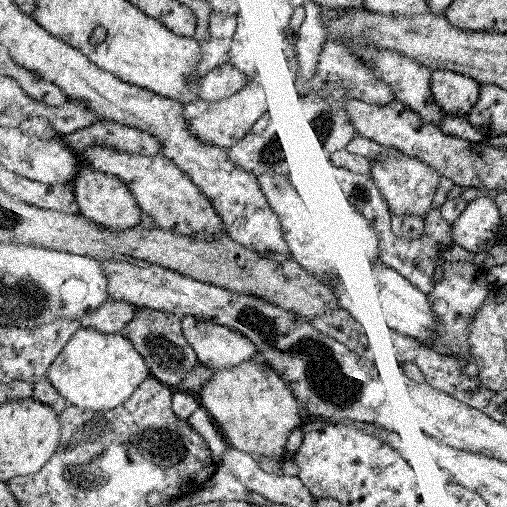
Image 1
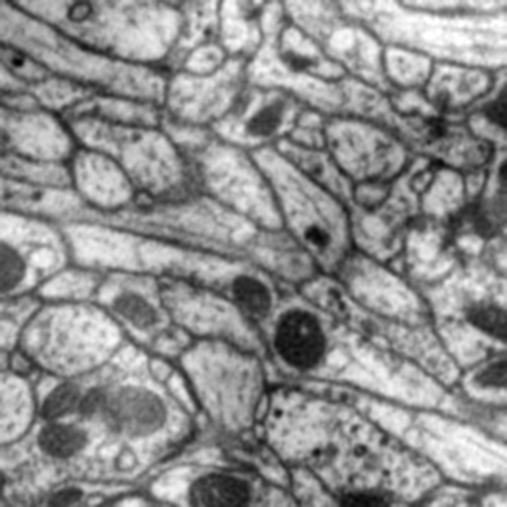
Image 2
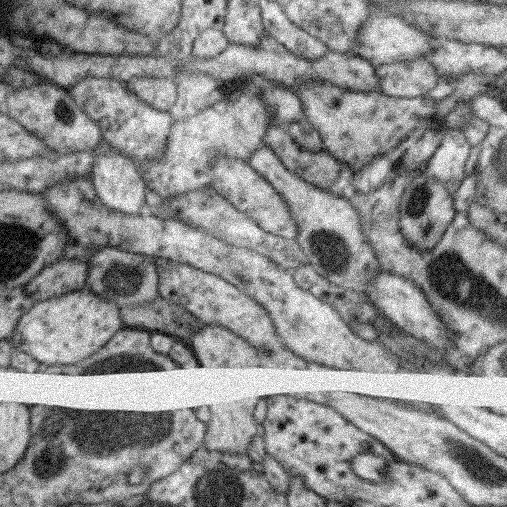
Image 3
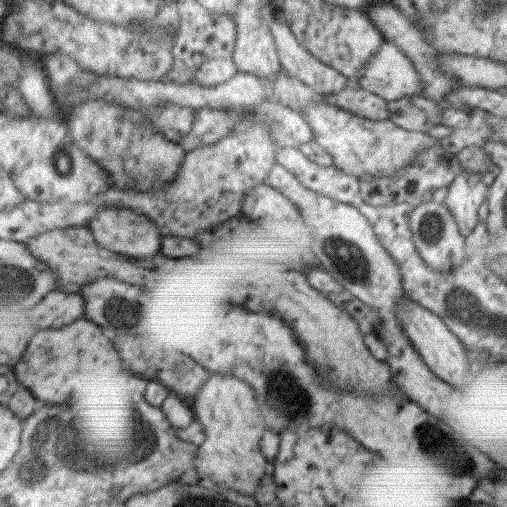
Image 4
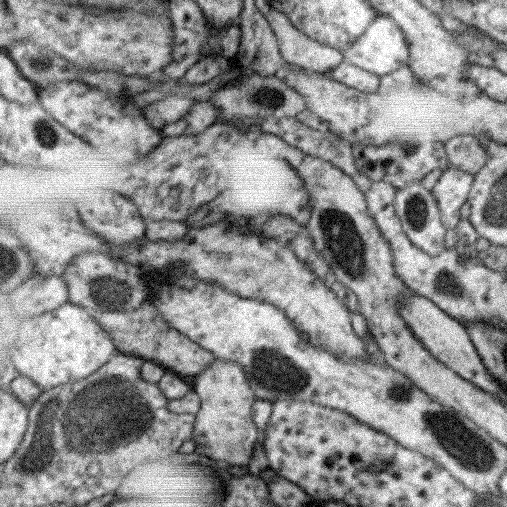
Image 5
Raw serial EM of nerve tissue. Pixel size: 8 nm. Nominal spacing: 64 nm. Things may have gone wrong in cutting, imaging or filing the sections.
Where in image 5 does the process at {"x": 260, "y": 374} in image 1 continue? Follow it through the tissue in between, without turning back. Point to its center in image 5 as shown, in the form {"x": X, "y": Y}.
{"x": 225, "y": 431}

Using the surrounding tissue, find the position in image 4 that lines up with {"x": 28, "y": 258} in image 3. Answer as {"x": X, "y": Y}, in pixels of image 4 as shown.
{"x": 29, "y": 289}

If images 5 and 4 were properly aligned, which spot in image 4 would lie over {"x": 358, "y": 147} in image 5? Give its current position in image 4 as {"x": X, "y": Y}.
{"x": 366, "y": 175}

